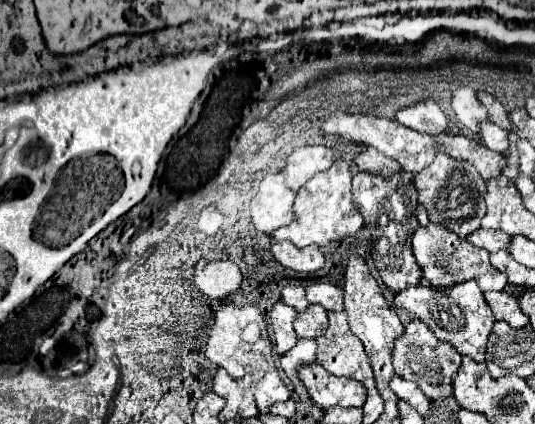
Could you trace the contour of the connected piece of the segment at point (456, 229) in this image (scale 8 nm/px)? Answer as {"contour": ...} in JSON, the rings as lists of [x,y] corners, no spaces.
{"contour":[[[438,152],[434,162],[416,174],[414,182],[420,194],[418,200],[420,204],[426,206],[430,222],[446,226],[460,238],[466,238],[472,230],[480,228],[480,220],[486,214],[486,204],[484,204],[486,182],[472,164]]]}

